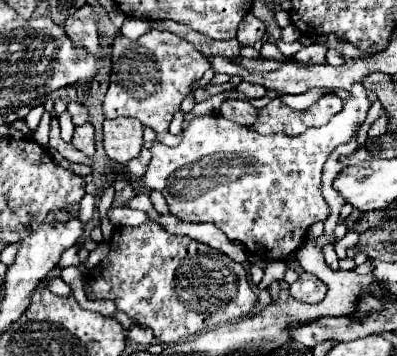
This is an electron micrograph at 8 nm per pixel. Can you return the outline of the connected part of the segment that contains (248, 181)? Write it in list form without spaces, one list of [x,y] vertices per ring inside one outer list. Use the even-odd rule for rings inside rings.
[[[353,85],[351,97],[345,99],[343,111],[335,115],[331,123],[319,129],[311,127],[297,137],[289,137],[283,133],[259,135],[245,125],[233,123],[213,113],[195,117],[189,123],[187,131],[183,131],[183,139],[179,145],[165,147],[157,143],[151,147],[153,159],[143,177],[143,183],[149,189],[157,189],[163,193],[169,205],[169,213],[173,213],[177,219],[189,223],[213,223],[231,241],[243,243],[247,251],[259,257],[269,257],[271,261],[283,261],[305,243],[305,235],[313,223],[325,221],[329,217],[331,209],[319,191],[323,165],[337,145],[347,143],[353,137],[359,123],[365,121],[367,109],[369,101],[365,95],[365,87]]]

